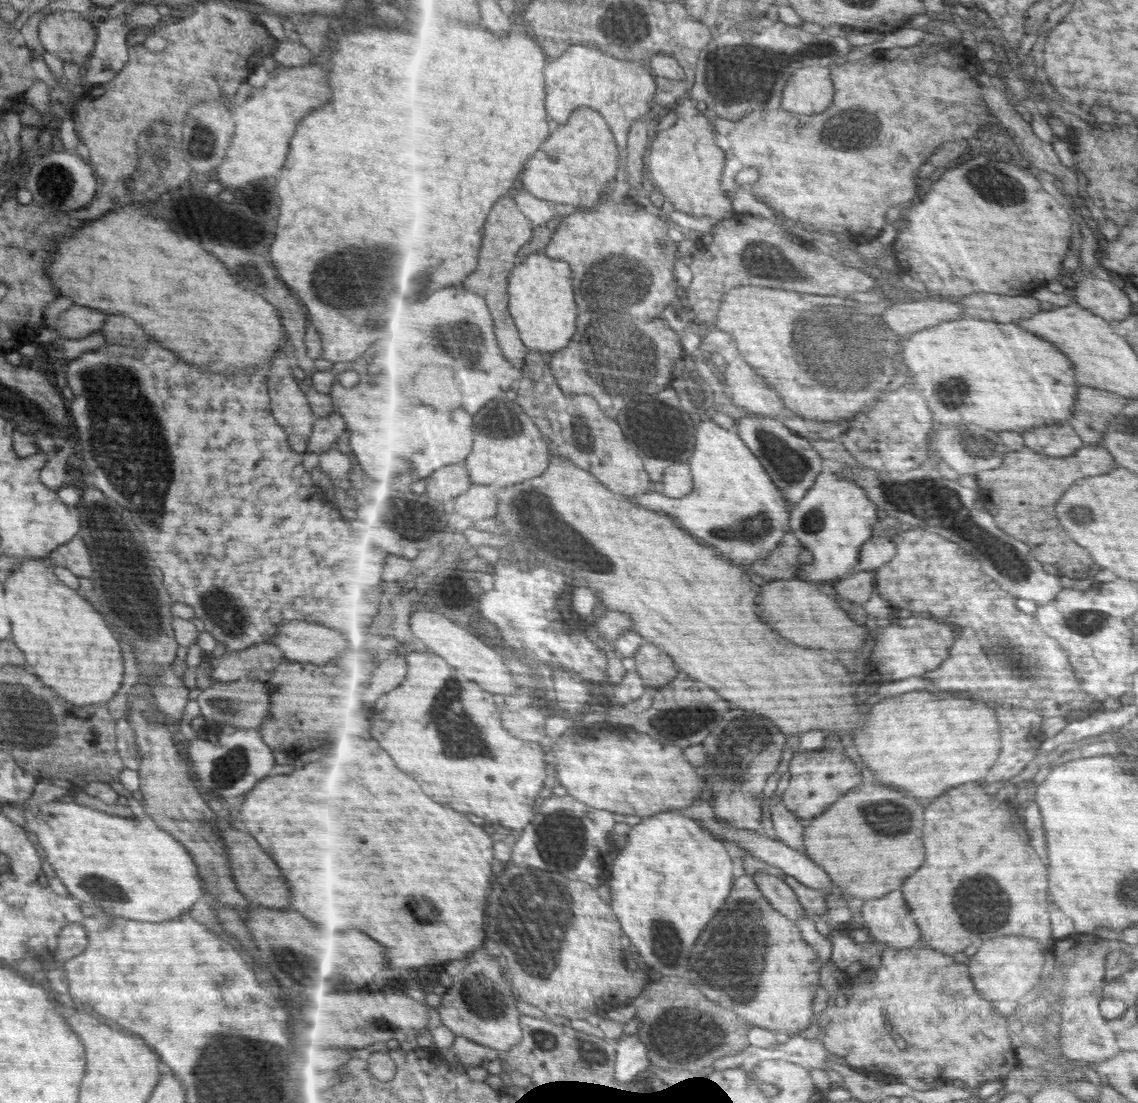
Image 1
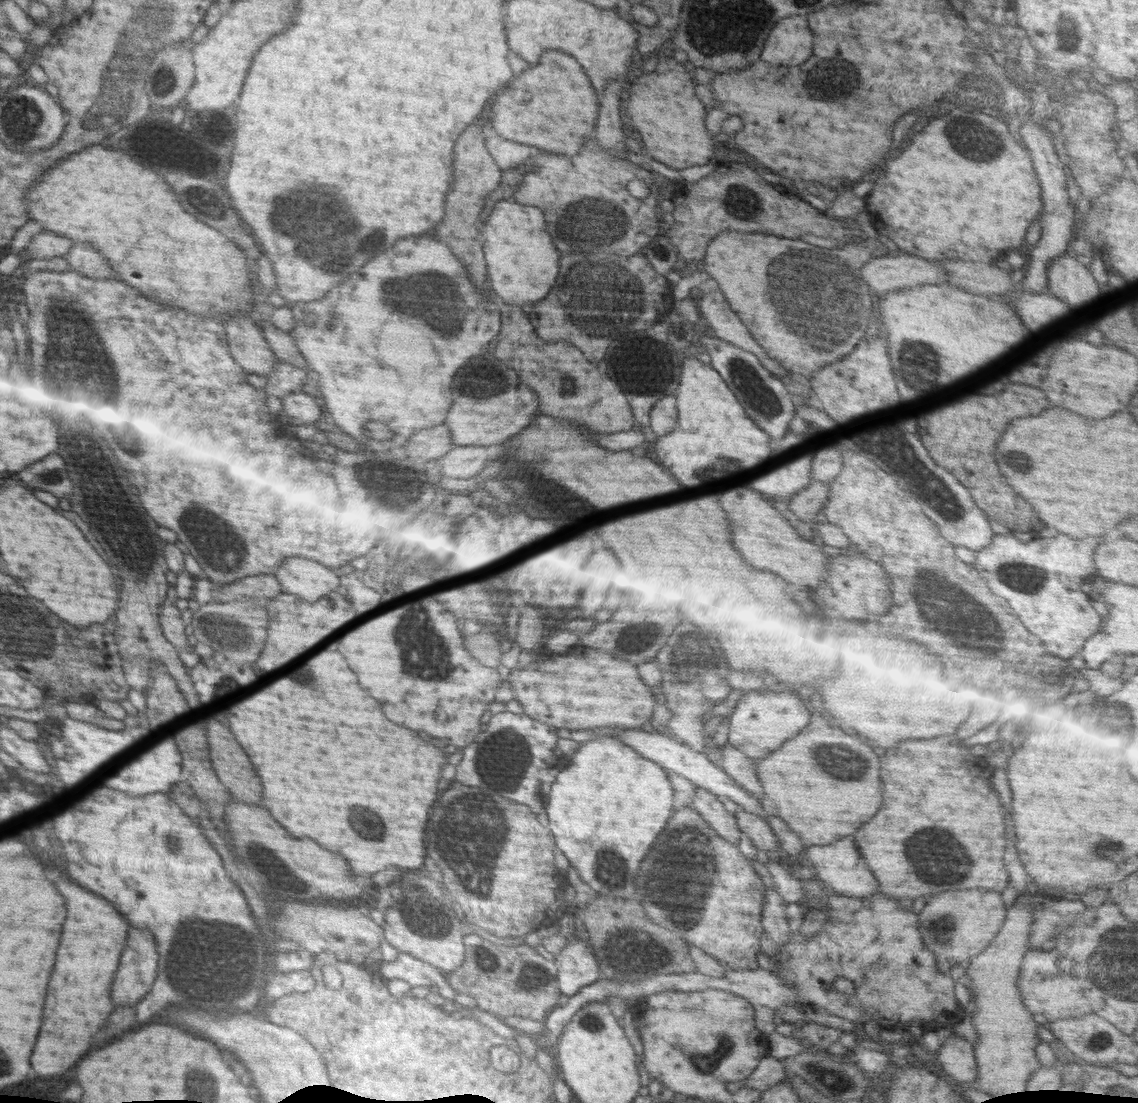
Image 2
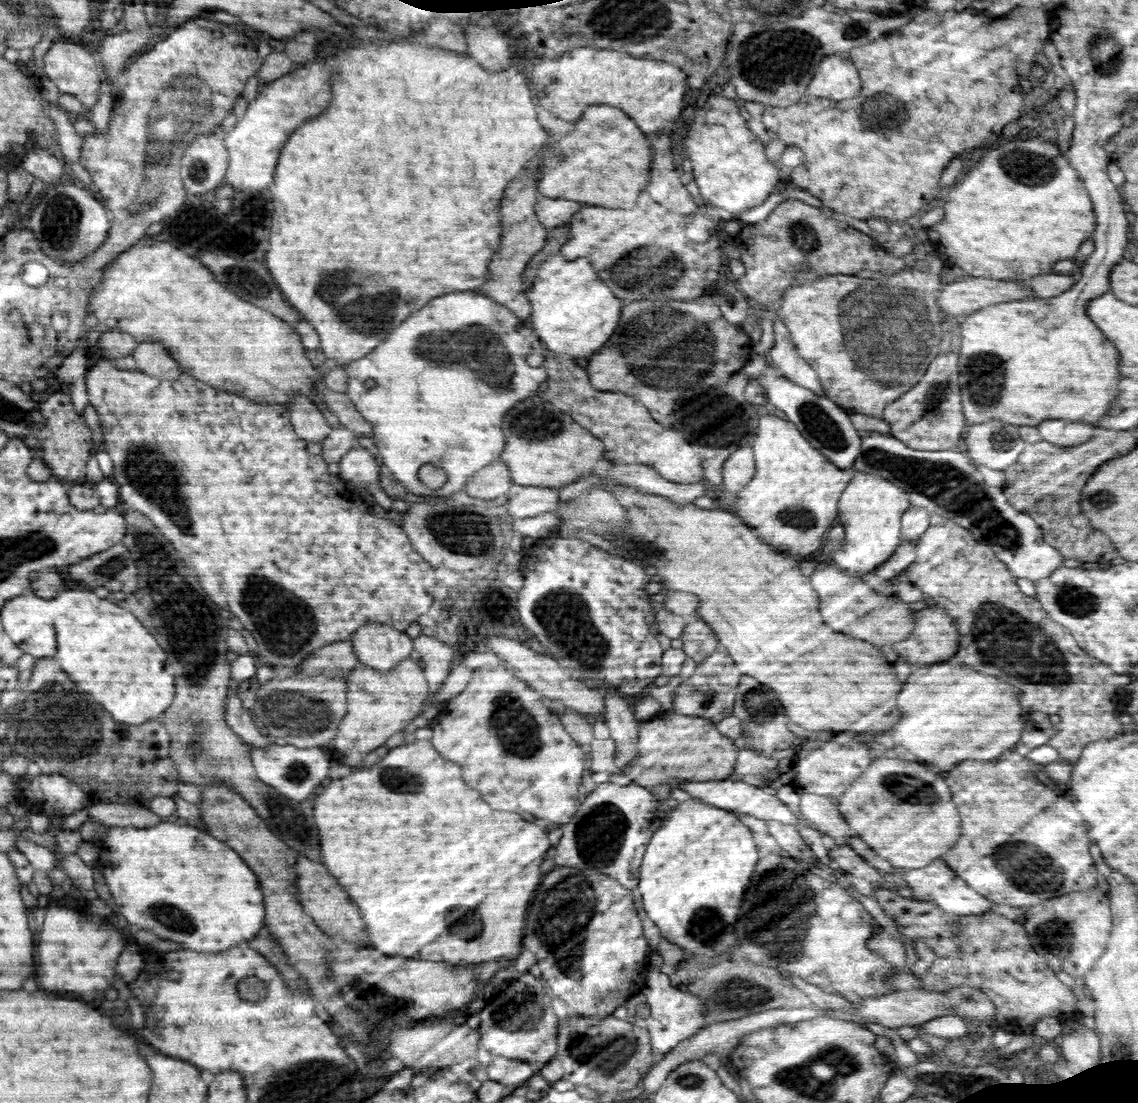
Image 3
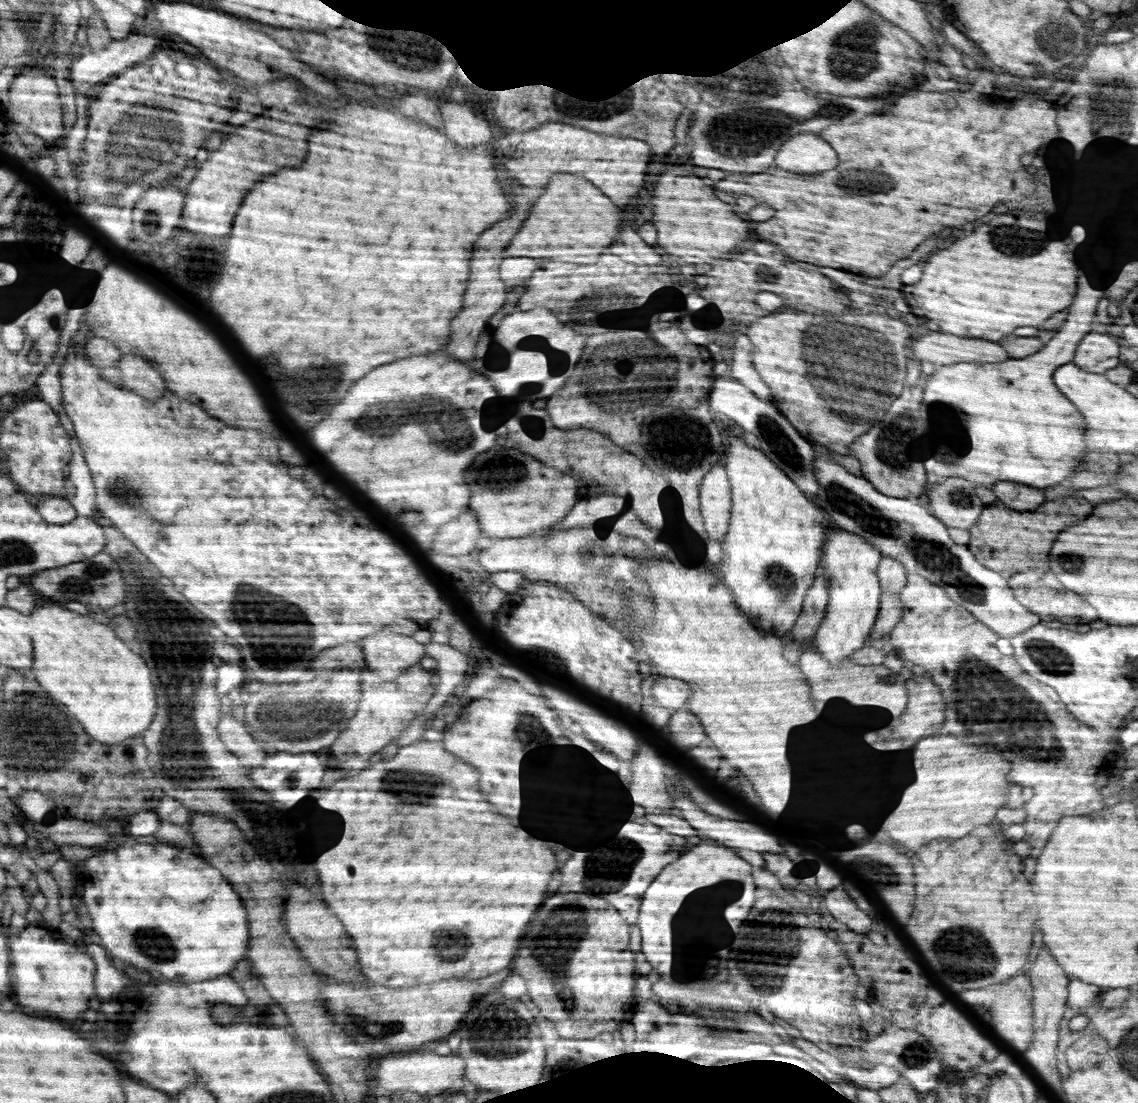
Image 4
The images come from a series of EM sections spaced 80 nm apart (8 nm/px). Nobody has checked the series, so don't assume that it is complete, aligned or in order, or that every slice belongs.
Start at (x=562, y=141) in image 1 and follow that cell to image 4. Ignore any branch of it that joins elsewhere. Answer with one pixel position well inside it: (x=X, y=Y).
(x=572, y=223)

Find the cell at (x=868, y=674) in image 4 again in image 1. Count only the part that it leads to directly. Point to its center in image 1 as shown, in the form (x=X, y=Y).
(x=793, y=607)

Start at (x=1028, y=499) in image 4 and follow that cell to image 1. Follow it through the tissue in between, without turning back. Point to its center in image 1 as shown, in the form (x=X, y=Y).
(x=1054, y=439)

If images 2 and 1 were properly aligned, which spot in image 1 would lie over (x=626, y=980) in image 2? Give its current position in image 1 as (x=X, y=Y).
(x=686, y=1062)

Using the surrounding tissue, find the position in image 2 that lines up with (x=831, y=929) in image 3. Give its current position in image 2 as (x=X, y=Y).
(x=733, y=901)

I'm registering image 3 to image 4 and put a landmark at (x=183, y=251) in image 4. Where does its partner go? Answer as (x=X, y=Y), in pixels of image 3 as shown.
(x=235, y=199)

